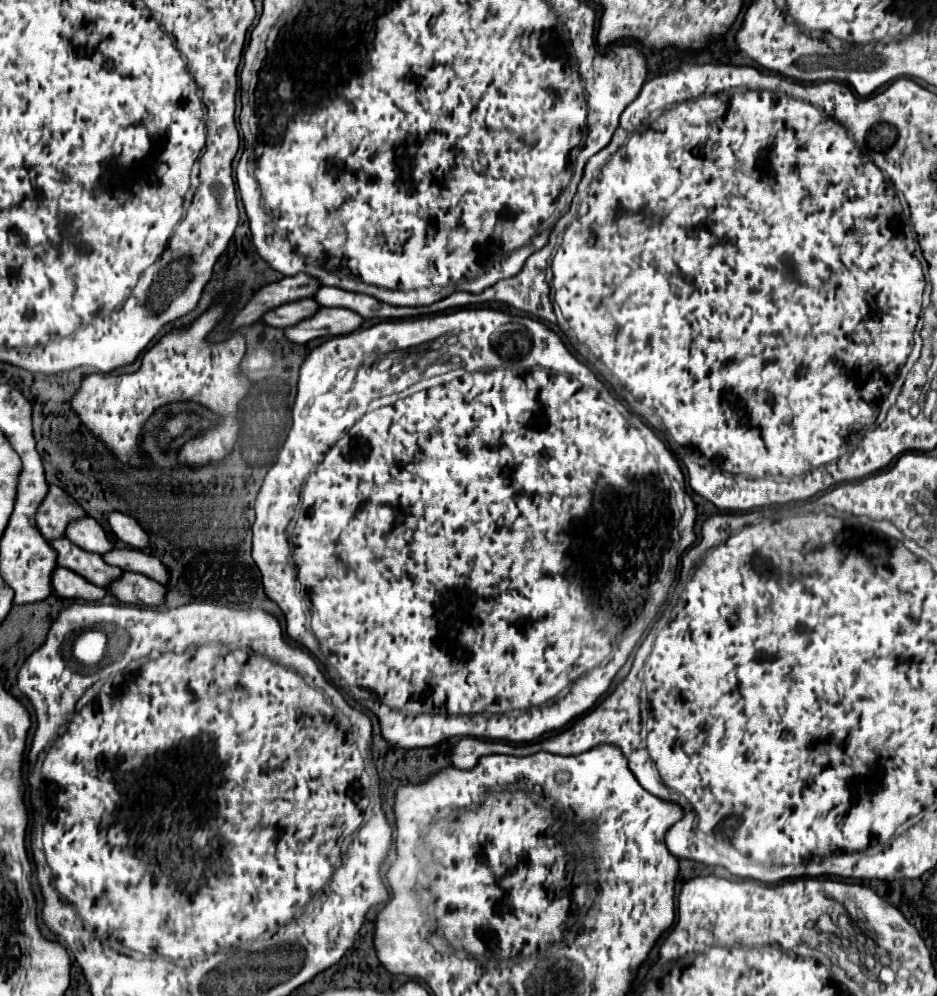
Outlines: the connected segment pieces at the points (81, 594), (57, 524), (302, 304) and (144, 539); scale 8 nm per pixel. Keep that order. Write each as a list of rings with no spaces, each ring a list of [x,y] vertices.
[[[57,568],[53,572],[53,590],[61,598],[75,598],[75,600],[87,600],[95,602],[107,596],[107,592],[91,582],[87,582],[83,576],[69,568]]]
[[[51,486],[45,502],[37,510],[37,526],[47,540],[63,538],[73,520],[85,518],[87,512],[61,488]]]
[[[303,298],[303,300],[289,302],[281,308],[275,308],[273,312],[267,312],[263,316],[263,322],[269,326],[275,326],[275,328],[289,328],[289,326],[295,326],[295,324],[307,320],[309,316],[313,316],[319,308],[321,306],[317,304],[317,300]]]
[[[113,512],[113,514],[109,514],[109,524],[111,524],[111,530],[117,534],[117,538],[123,540],[125,544],[139,548],[139,550],[149,546],[147,532],[131,516],[121,514],[121,512]]]

